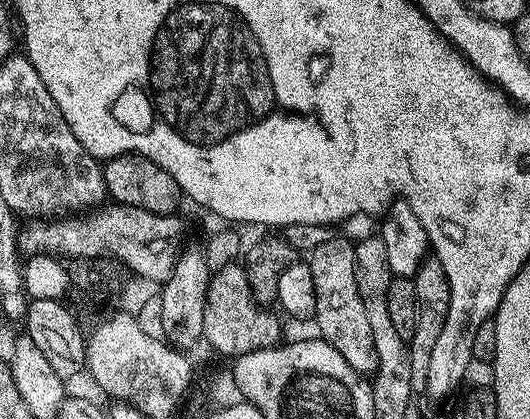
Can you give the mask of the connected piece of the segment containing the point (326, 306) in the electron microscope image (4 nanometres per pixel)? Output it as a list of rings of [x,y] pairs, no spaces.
[[[343,235],[321,243],[312,249],[306,258],[309,271],[313,271],[313,287],[317,291],[317,311],[313,325],[319,328],[318,336],[330,343],[333,351],[353,367],[360,375],[374,374],[377,349],[373,347],[373,331],[365,316],[365,303],[361,303],[361,291],[357,291],[357,271],[355,270],[355,241],[346,241]]]

